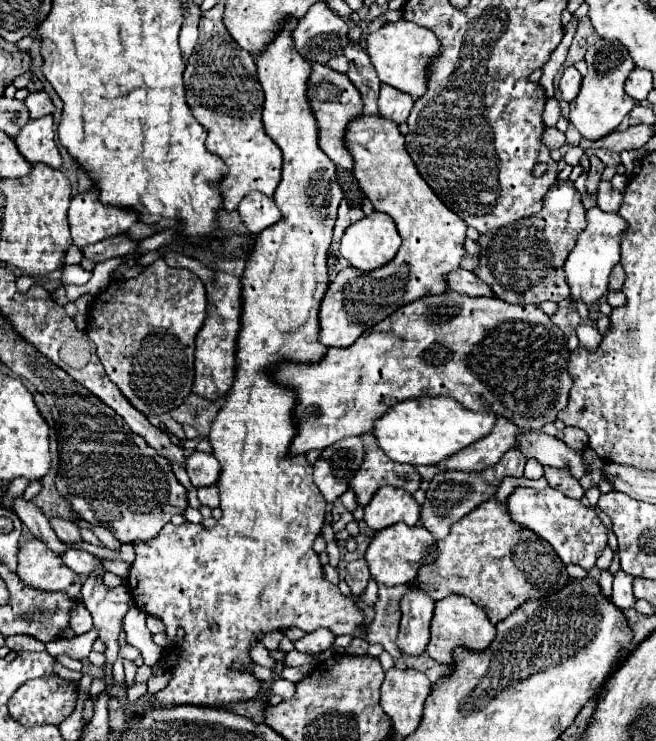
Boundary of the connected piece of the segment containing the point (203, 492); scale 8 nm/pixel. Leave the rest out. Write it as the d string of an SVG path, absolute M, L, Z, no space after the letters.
M205 486L197 490L201 504L209 506L209 508L217 508L219 506L219 488L217 486Z

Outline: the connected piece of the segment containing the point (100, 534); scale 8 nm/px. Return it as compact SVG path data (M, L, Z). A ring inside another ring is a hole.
M89 526L91 528L91 532L99 538L99 542L103 544L103 546L107 546L107 548L119 548L121 546L121 542L107 530L107 528L103 528L103 526Z

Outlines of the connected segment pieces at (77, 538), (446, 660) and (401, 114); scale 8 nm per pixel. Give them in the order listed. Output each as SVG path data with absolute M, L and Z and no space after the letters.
M51 518L51 528L57 532L57 536L69 544L69 546L77 546L83 542L81 534L79 534L79 526L75 526L73 522L65 520L65 518Z
M449 594L447 598L439 600L435 606L435 614L431 620L431 640L427 644L427 654L443 664L453 664L451 650L455 646L467 646L471 650L485 650L495 638L495 626L489 622L487 614L469 598L459 594Z
M381 84L379 92L379 114L397 124L405 122L411 114L413 98L405 92L397 92L397 88L389 88L389 84Z

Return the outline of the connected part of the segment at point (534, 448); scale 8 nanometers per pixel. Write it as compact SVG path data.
M525 432L525 436L517 440L517 446L523 450L525 456L537 458L543 466L553 466L553 468L567 466L575 478L581 478L585 474L581 452L567 448L565 442L553 436L547 436L543 432Z

